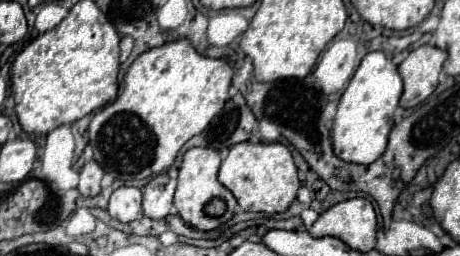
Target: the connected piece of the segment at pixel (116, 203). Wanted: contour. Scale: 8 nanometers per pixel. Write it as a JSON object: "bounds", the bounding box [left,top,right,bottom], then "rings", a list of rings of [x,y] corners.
{"bounds":[109,187,141,221],"rings":[[[119,187],[109,199],[109,215],[119,221],[133,221],[141,213],[141,189],[137,187]]]}

